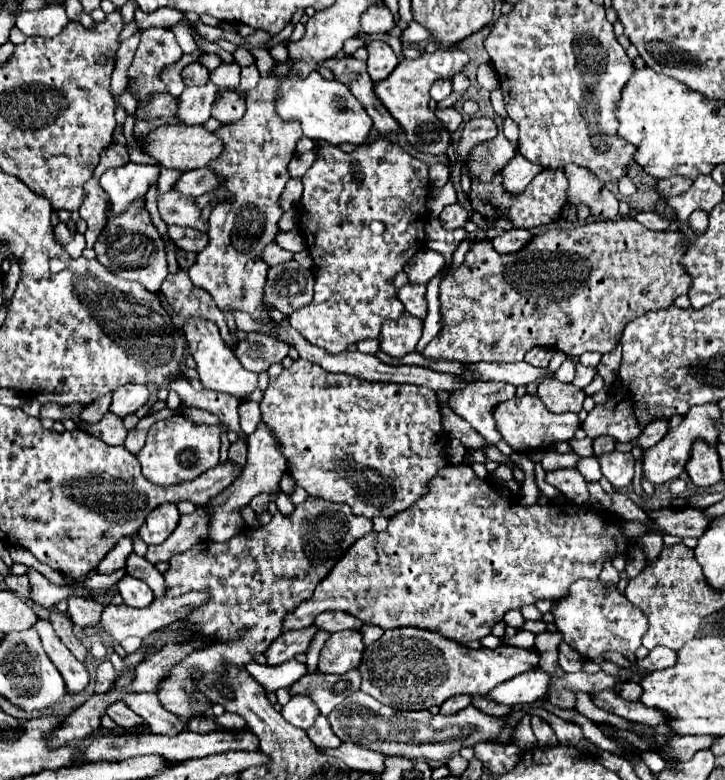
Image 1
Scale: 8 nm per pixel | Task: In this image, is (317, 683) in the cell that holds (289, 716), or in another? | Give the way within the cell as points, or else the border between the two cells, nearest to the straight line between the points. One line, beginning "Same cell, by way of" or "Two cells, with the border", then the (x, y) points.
Two cells, with the border (292, 697), (297, 695), (307, 695), (307, 697), (311, 698), (312, 702), (314, 702), (314, 704), (319, 708), (320, 714)

